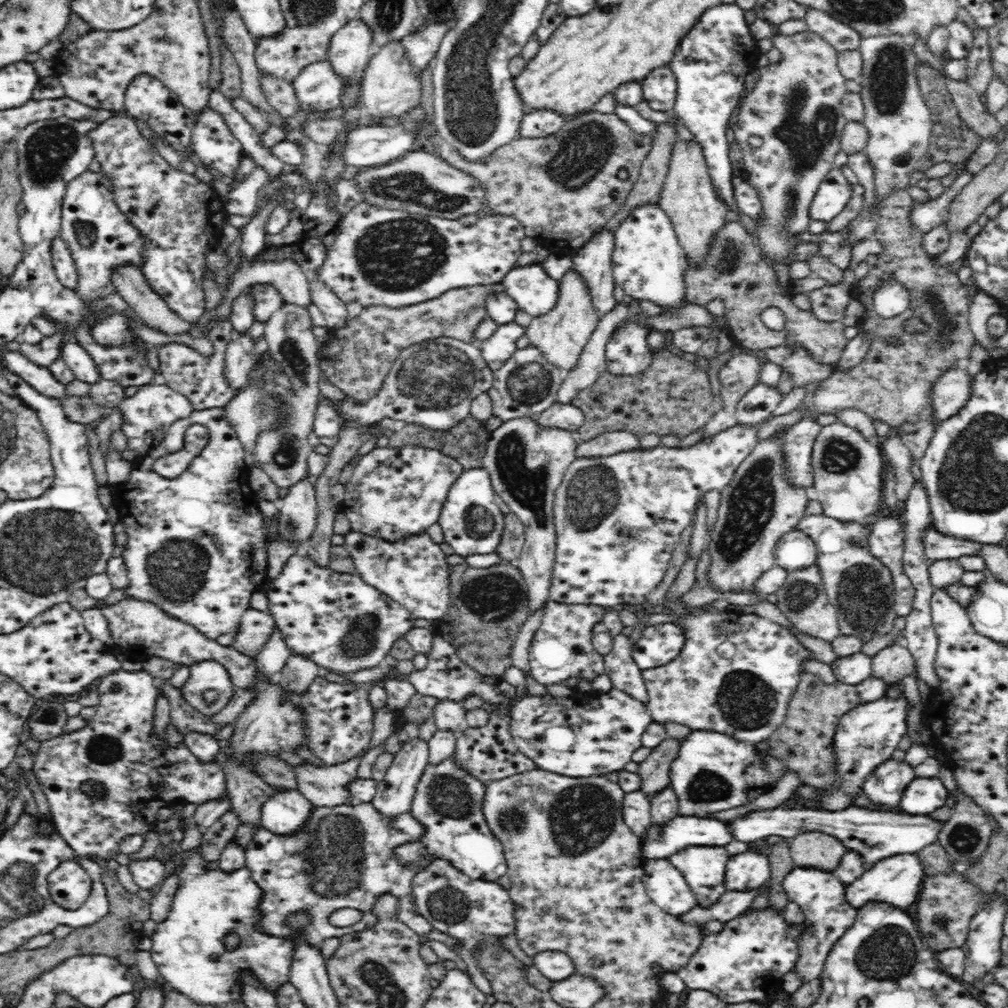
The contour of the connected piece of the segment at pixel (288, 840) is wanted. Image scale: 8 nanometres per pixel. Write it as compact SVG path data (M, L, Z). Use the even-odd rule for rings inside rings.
M357 803L354 805L343 805L336 807L315 807L309 822L296 834L292 836L280 836L274 834L263 827L258 829L252 840L246 844L245 867L252 872L252 878L257 882L262 890L263 896L260 900L260 920L258 927L260 931L274 936L281 936L288 939L290 937L302 937L310 945L319 947L324 939L349 935L353 932L365 931L372 928L377 923L377 916L371 911L375 900L382 894L392 894L398 897L400 908L398 908L398 919L415 934L423 938L433 928L430 921L422 915L418 915L412 893L413 879L424 870L432 861L428 855L419 865L404 867L394 850L402 844L416 842L418 838L424 836L424 826L414 818L411 812L406 812L401 816L390 819L380 815L371 803ZM340 908L356 908L363 912L360 921L347 927L336 927L328 921L328 917L335 910ZM298 911L306 911L310 915L310 924L306 926L306 932L293 930L287 925L287 916Z

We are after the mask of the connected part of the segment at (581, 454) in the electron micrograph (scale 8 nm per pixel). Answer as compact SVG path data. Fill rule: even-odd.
M623 430L596 435L587 441L580 441L575 450L575 458L596 458L610 456L618 452L628 452L639 448L639 438Z

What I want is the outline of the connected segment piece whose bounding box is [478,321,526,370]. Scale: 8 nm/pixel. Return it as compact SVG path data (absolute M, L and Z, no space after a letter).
M515 321L498 325L496 332L488 340L478 344L487 365L492 370L498 370L514 352L519 350L516 342L525 332L526 330Z

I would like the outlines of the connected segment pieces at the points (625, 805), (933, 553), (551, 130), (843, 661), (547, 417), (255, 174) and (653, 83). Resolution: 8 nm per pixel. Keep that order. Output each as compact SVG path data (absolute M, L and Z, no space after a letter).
M636 791L626 793L622 799L622 815L624 823L630 830L641 838L644 843L644 836L652 824L652 796Z
M932 522L924 528L922 539L928 562L940 559L956 560L960 556L978 556L983 548L983 544L978 542L940 534L933 527Z
M527 110L520 123L520 134L518 137L534 138L550 136L558 132L566 118L552 110Z
M858 652L844 657L838 657L830 663L836 680L844 684L860 684L863 680L872 676L872 657Z
M555 403L551 408L544 410L533 418L538 424L541 424L541 426L547 426L547 428L561 428L568 432L574 432L575 434L585 421L582 410L570 403Z
M260 166L254 168L247 179L239 180L223 197L224 208L228 214L252 215L256 210L256 202L258 202L256 193L267 180L269 180L268 173L264 167Z
M665 66L656 68L640 81L643 100L652 110L672 113L677 94L677 82L673 71Z

